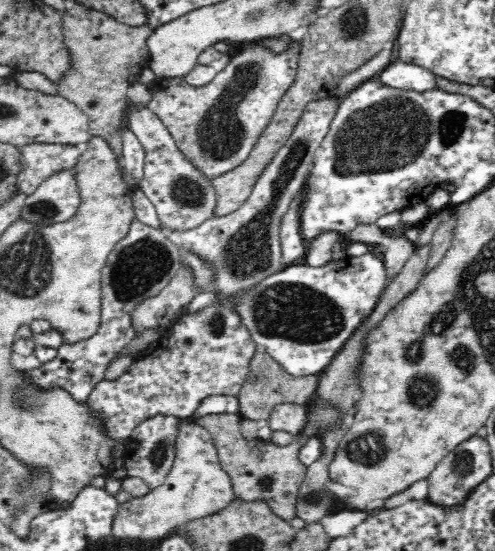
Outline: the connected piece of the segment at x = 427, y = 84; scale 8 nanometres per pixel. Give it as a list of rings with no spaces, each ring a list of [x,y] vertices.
[[[401,60],[389,64],[376,80],[406,91],[427,92],[440,89],[435,73],[428,68],[407,64]]]

